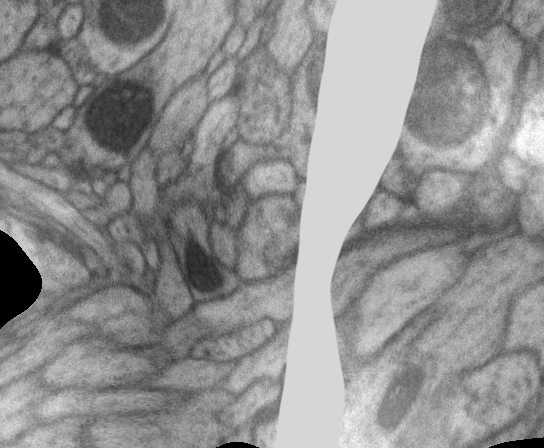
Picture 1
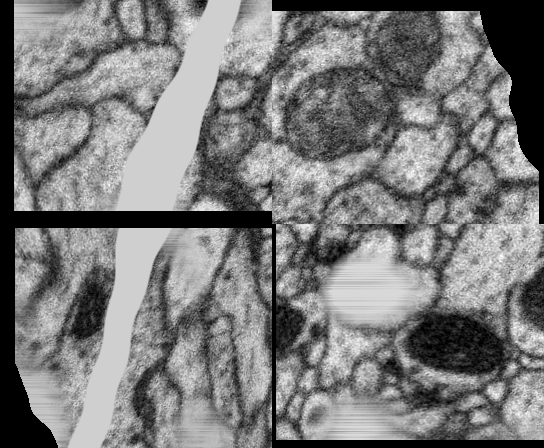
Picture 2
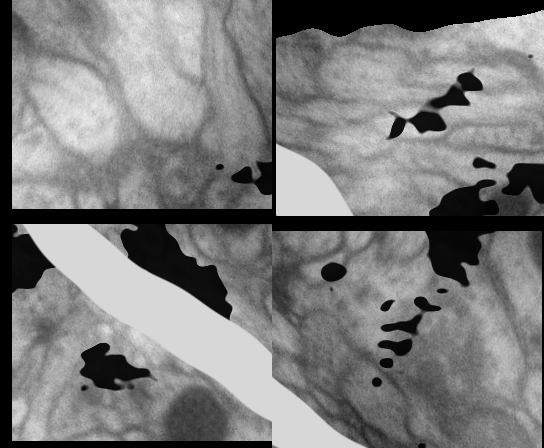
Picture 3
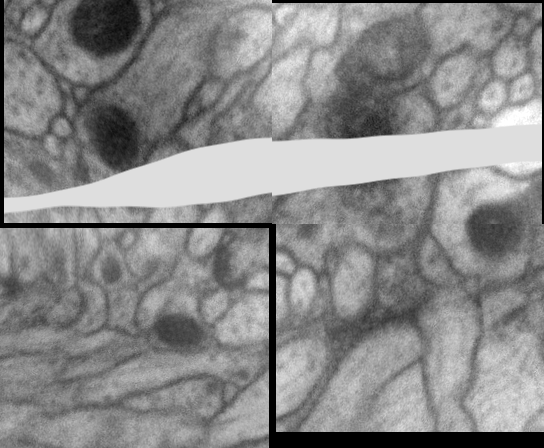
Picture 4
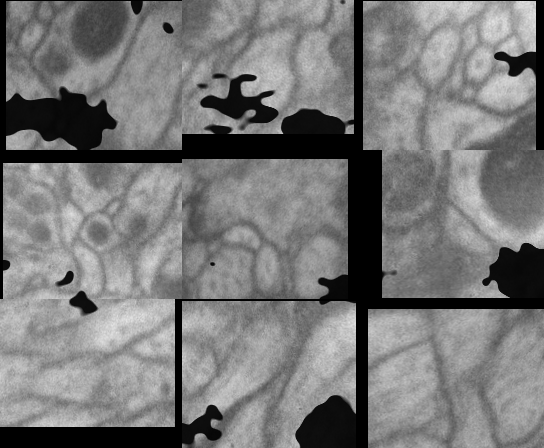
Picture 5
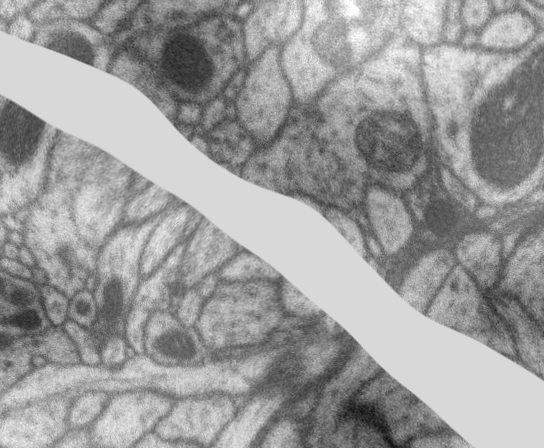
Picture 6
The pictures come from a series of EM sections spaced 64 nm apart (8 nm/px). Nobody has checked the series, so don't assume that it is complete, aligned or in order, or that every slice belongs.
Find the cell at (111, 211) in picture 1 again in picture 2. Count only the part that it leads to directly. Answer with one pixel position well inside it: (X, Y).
(367, 374)

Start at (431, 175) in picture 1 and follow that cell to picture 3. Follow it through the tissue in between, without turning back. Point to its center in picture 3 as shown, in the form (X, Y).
(138, 201)

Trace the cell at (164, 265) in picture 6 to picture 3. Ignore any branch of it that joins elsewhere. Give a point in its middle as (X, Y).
(209, 246)

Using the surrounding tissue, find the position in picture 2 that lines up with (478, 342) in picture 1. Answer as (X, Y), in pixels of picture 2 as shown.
(60, 194)

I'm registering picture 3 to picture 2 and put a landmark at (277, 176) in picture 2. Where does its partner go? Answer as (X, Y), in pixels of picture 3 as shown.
(397, 271)

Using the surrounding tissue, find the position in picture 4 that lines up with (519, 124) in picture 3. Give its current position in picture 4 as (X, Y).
(194, 404)

